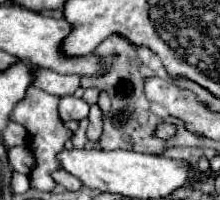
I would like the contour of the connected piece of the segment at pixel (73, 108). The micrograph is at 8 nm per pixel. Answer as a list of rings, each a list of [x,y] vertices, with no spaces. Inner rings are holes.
[[[61,97],[59,101],[59,117],[61,121],[71,121],[71,119],[85,119],[89,115],[89,105],[83,99],[77,97]]]

